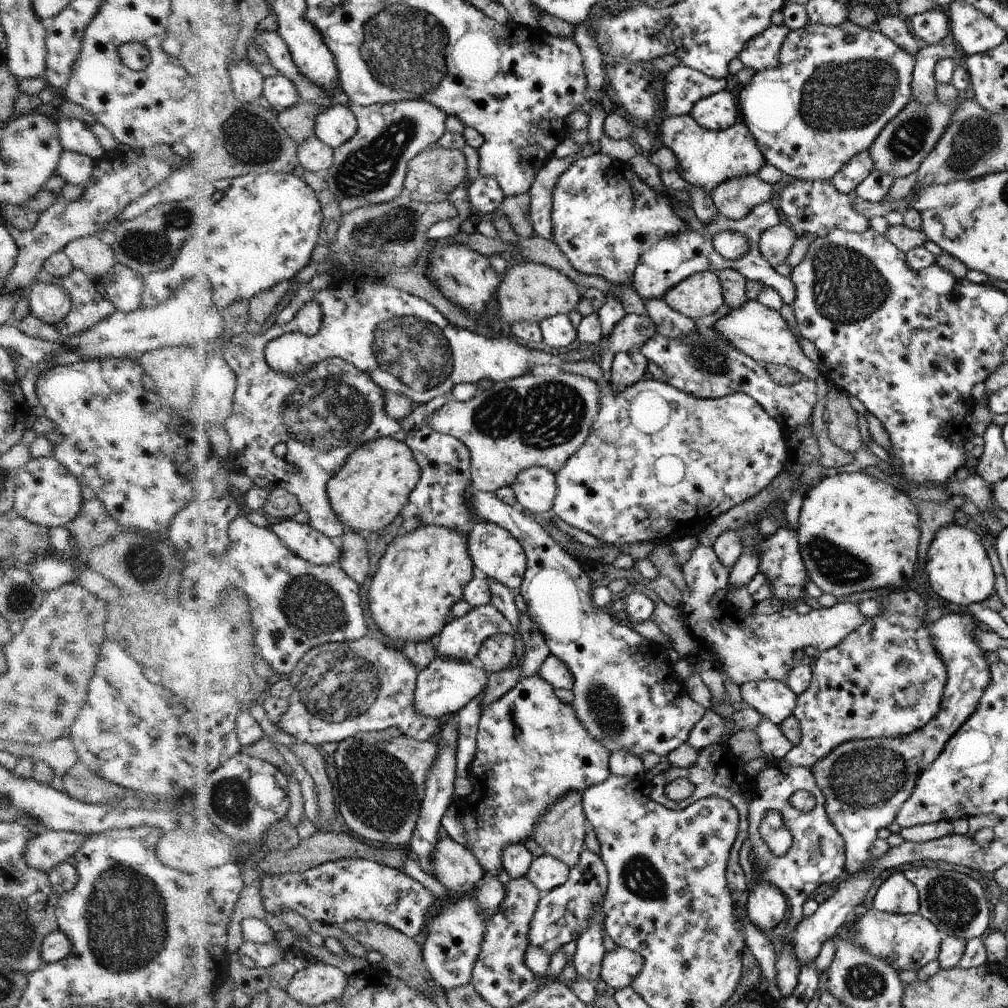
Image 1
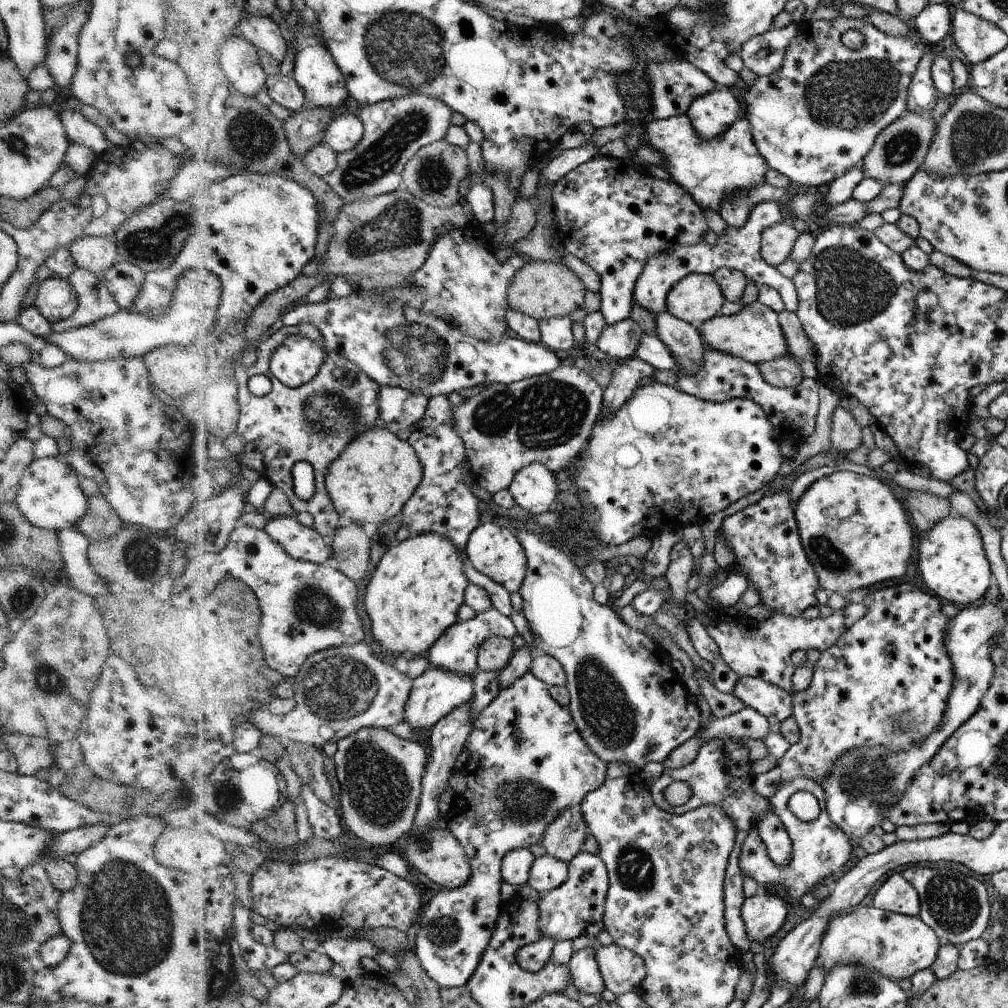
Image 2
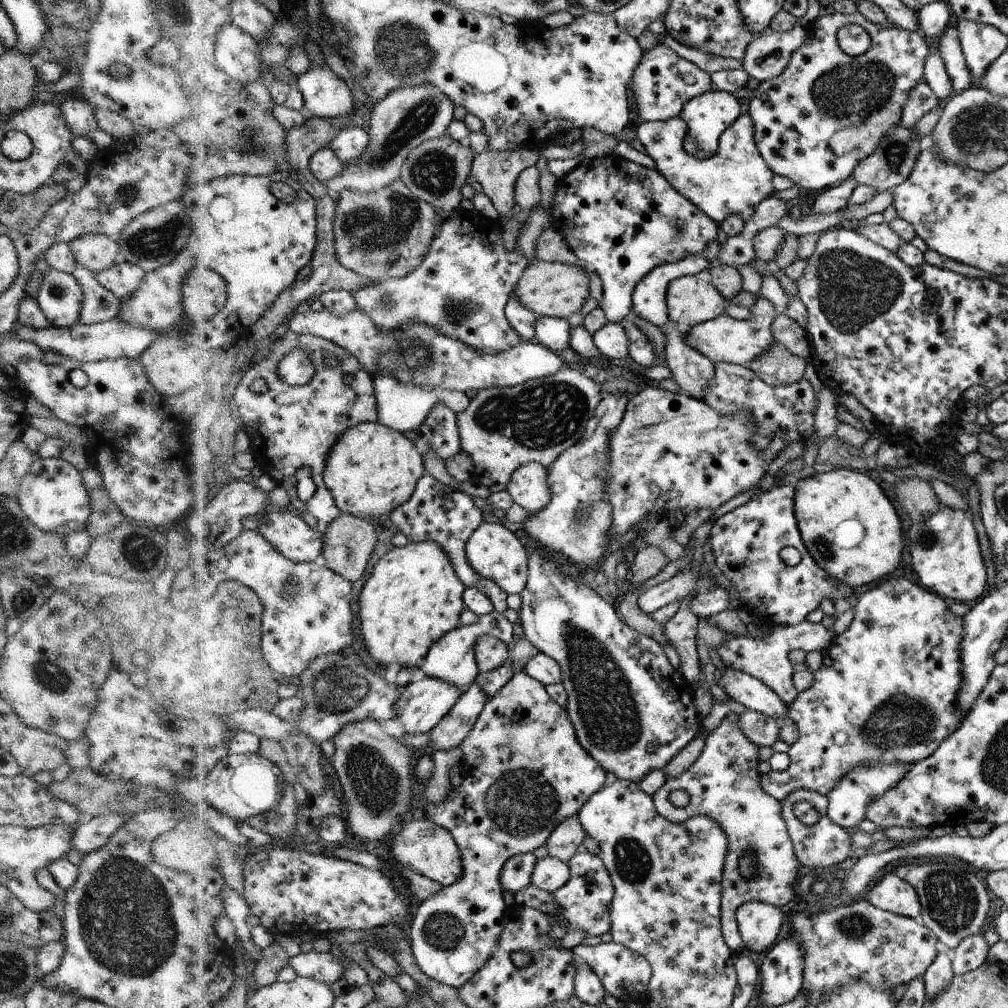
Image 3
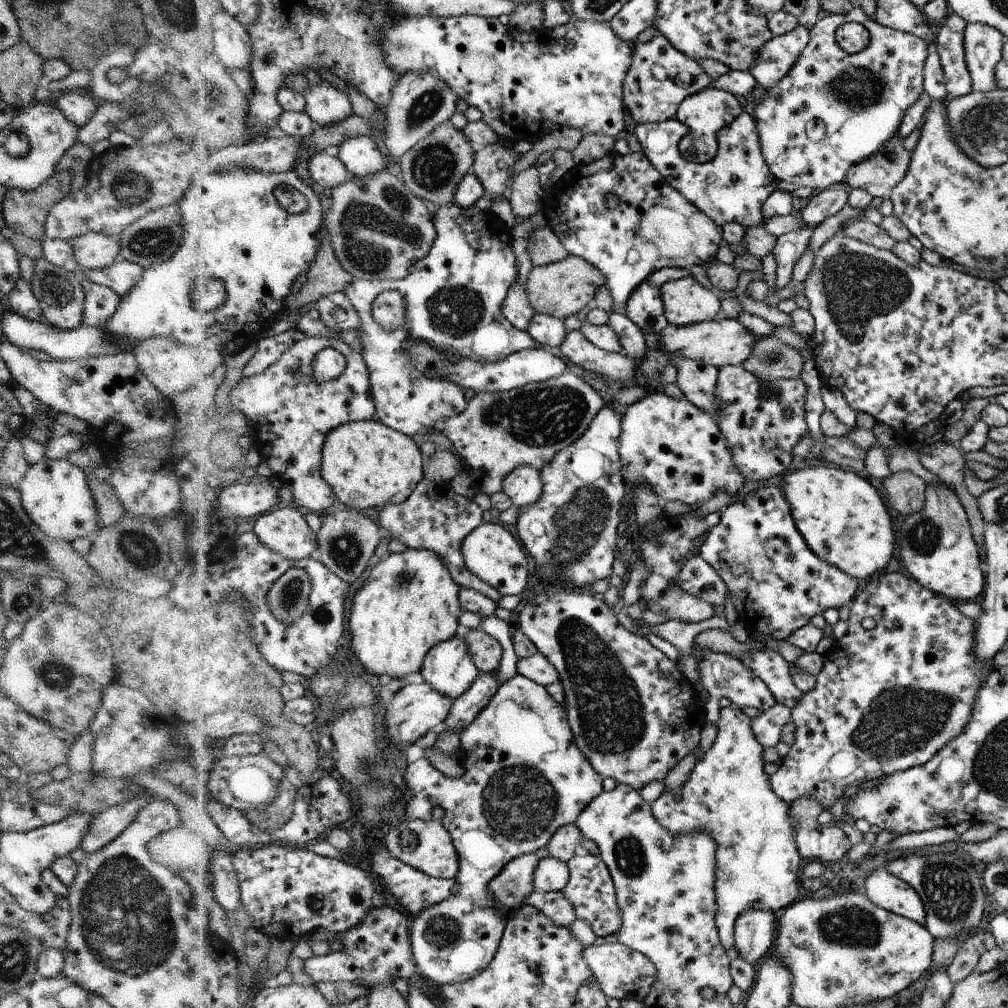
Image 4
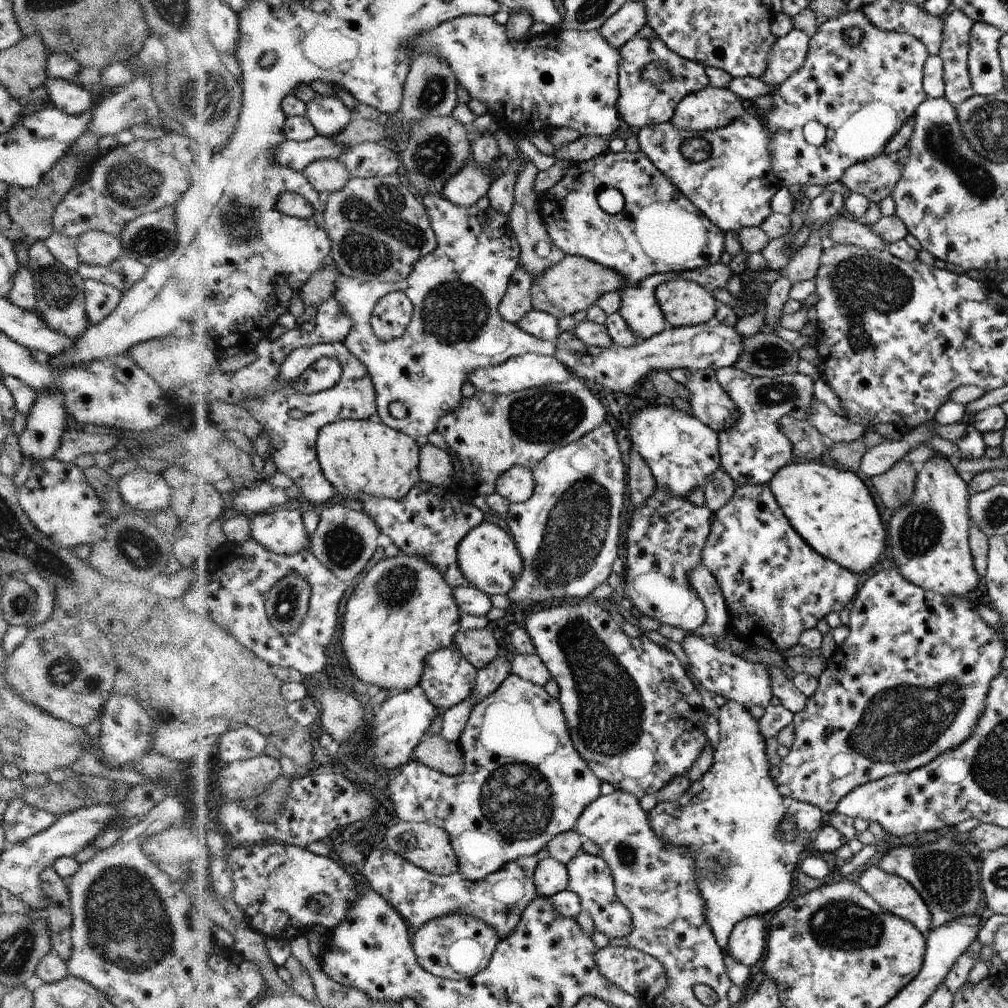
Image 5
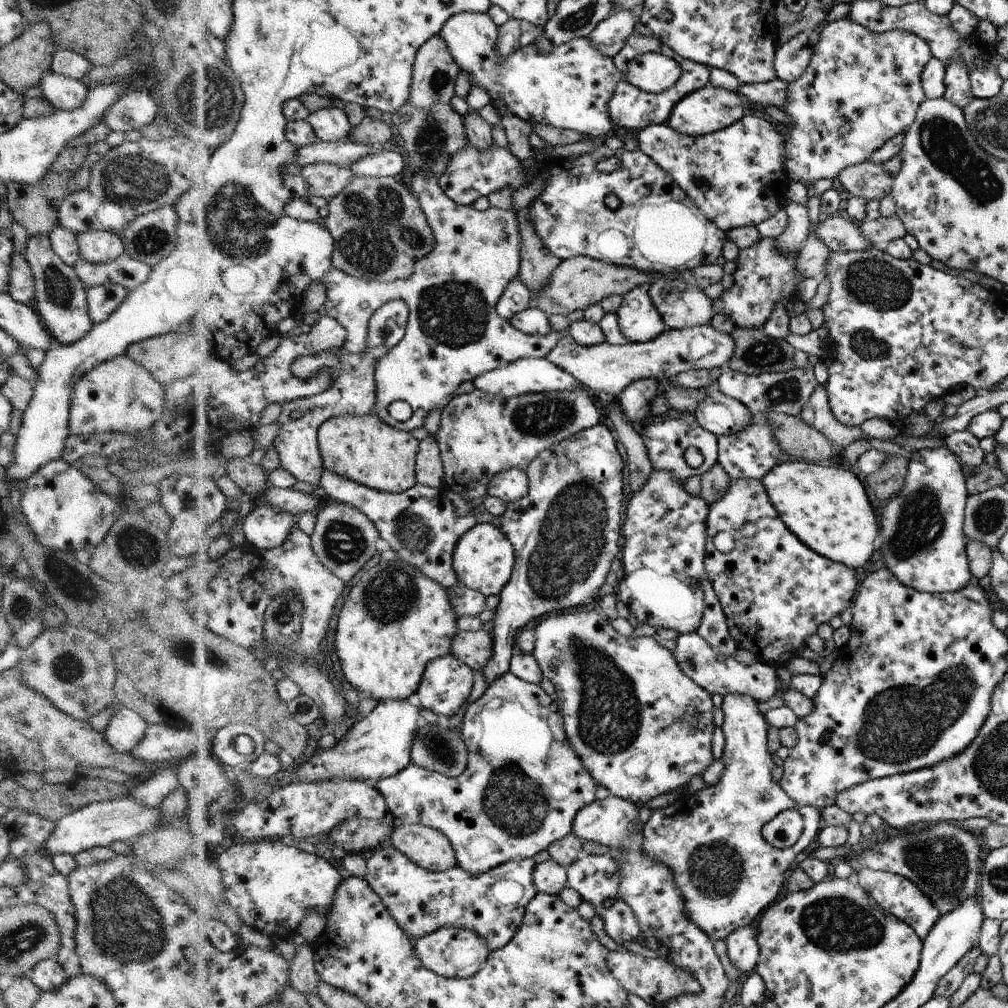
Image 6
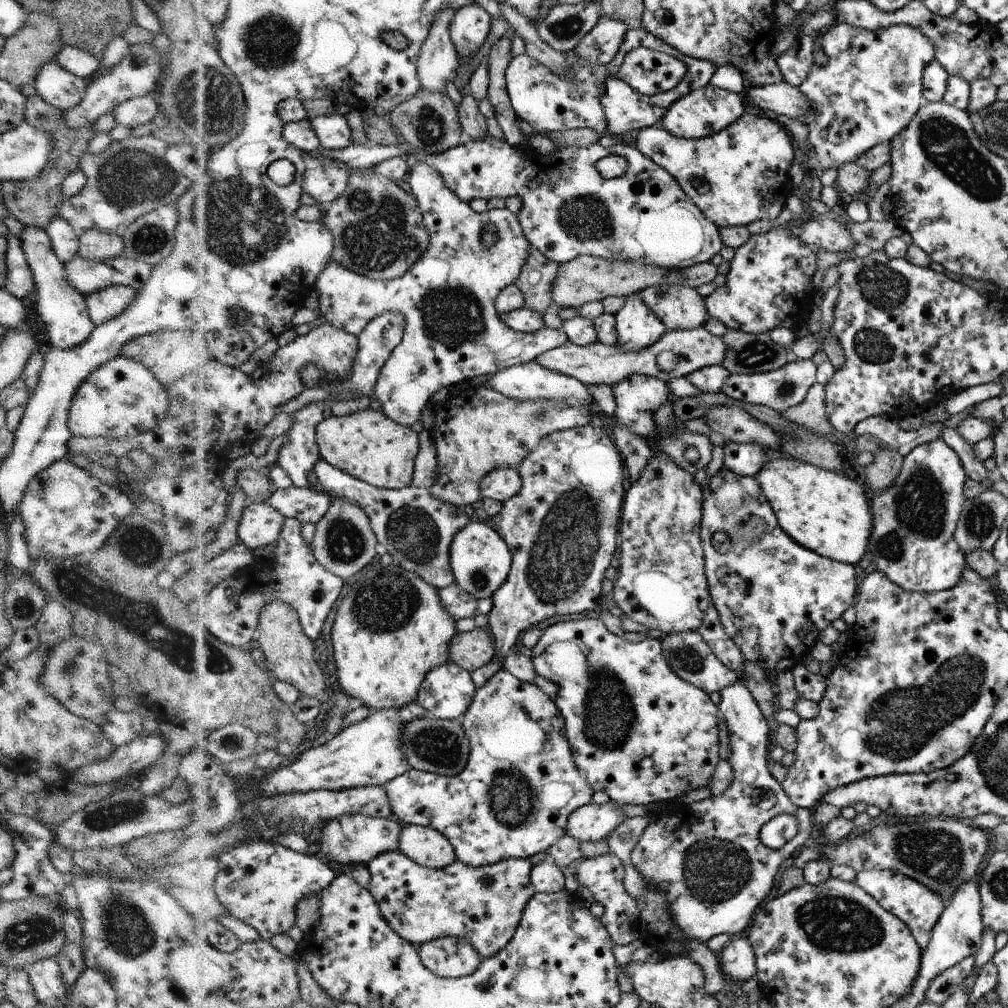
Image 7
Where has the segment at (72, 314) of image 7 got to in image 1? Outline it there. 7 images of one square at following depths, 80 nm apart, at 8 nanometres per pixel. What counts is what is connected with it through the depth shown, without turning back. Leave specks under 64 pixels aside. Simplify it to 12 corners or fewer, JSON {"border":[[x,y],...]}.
{"border":[[46,280],[28,291],[30,313],[56,326],[70,312],[68,290]]}

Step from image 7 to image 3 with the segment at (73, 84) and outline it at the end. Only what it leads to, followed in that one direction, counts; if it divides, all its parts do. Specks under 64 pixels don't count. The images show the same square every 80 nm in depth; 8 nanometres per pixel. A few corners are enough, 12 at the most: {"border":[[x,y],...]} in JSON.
{"border":[[68,98],[60,108],[73,137],[88,136],[98,151],[113,135],[94,118],[94,107]]}

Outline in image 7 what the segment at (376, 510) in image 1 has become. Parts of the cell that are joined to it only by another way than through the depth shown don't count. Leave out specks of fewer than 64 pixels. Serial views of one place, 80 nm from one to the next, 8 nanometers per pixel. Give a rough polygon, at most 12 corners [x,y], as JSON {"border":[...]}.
{"border":[[382,407],[319,424],[323,458],[381,489],[413,484],[421,434]]}

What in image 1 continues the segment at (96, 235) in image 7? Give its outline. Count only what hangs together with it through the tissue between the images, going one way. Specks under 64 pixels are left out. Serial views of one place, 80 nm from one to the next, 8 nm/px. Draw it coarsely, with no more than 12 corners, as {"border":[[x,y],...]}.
{"border":[[94,234],[62,252],[73,269],[104,276],[116,264],[112,247]]}

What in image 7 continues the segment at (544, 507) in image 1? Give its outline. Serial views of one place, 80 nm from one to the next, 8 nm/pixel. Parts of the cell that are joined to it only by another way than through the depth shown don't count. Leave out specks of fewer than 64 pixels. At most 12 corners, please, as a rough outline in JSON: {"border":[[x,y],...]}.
{"border":[[515,467],[491,470],[480,482],[481,499],[503,503],[523,488]]}

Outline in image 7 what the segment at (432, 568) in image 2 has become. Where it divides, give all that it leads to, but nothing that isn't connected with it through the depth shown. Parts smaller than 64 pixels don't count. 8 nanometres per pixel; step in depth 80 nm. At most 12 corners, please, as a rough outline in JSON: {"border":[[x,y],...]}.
{"border":[[364,572],[332,630],[340,686],[371,712],[450,661],[442,592]]}

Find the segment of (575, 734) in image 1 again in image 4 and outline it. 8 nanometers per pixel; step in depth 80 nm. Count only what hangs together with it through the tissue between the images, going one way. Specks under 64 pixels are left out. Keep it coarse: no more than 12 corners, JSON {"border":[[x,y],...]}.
{"border":[[520,674],[460,735],[466,772],[405,766],[456,894],[411,930],[438,985],[487,969],[491,882],[603,793],[564,710]]}

